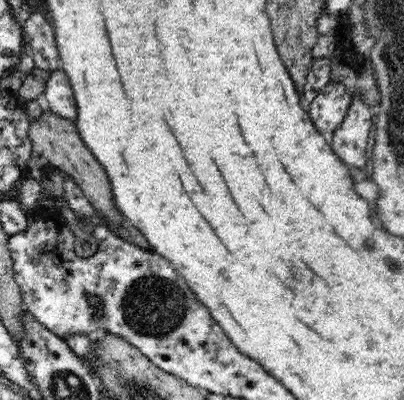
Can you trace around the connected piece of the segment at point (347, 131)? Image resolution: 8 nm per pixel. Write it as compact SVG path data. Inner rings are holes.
M354 94L344 121L330 136L331 148L348 167L365 169L374 112L360 94Z

